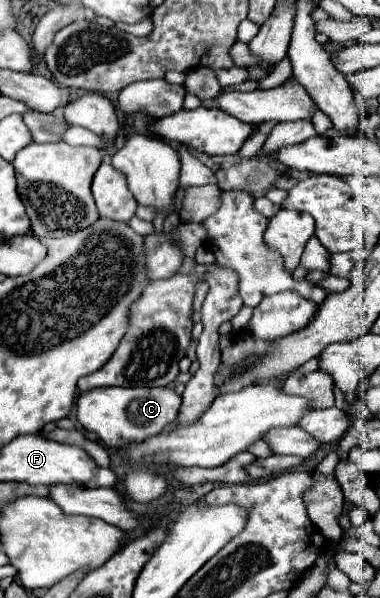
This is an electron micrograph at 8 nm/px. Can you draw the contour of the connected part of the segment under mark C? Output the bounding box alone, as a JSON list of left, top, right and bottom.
[76,387,180,449]

